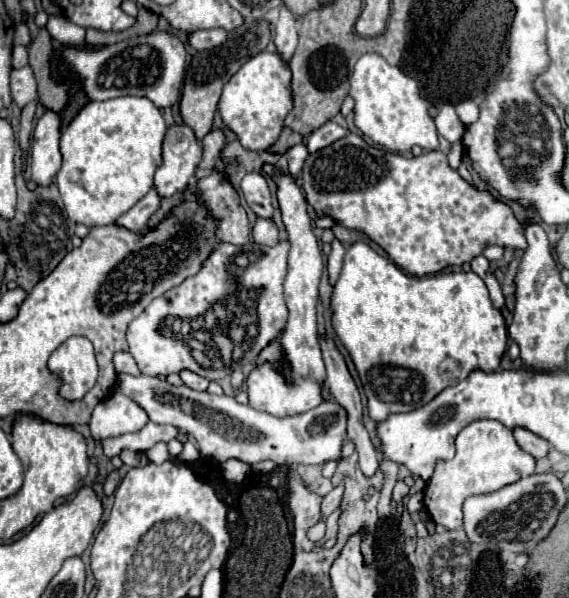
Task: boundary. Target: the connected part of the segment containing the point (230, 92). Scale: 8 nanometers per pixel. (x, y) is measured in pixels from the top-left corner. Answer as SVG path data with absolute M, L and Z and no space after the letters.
M260 52L254 58L250 58L232 78L230 82L224 86L218 110L222 114L222 120L226 124L226 128L234 130L240 144L248 150L266 150L268 146L272 146L278 138L280 132L284 128L284 120L290 114L290 110L294 108L294 98L292 98L292 72L290 72L290 64L288 60L284 60L278 52Z

